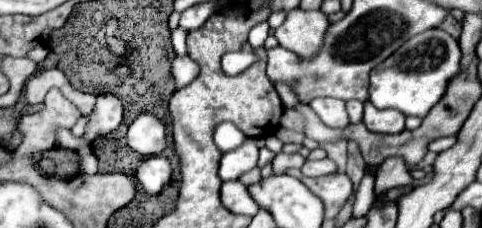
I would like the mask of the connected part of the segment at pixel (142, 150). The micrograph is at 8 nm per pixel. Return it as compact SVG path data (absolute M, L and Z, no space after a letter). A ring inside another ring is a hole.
M140 114L128 128L128 146L142 156L158 156L166 148L166 126L154 114Z

